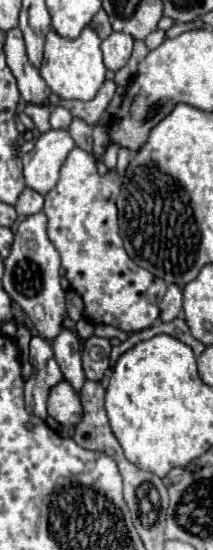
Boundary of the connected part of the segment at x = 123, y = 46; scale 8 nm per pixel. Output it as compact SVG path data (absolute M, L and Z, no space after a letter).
M112 32L106 40L102 40L102 54L104 54L104 66L108 70L120 70L130 54L132 54L132 44L134 44L134 38L130 34L124 34L124 32Z

